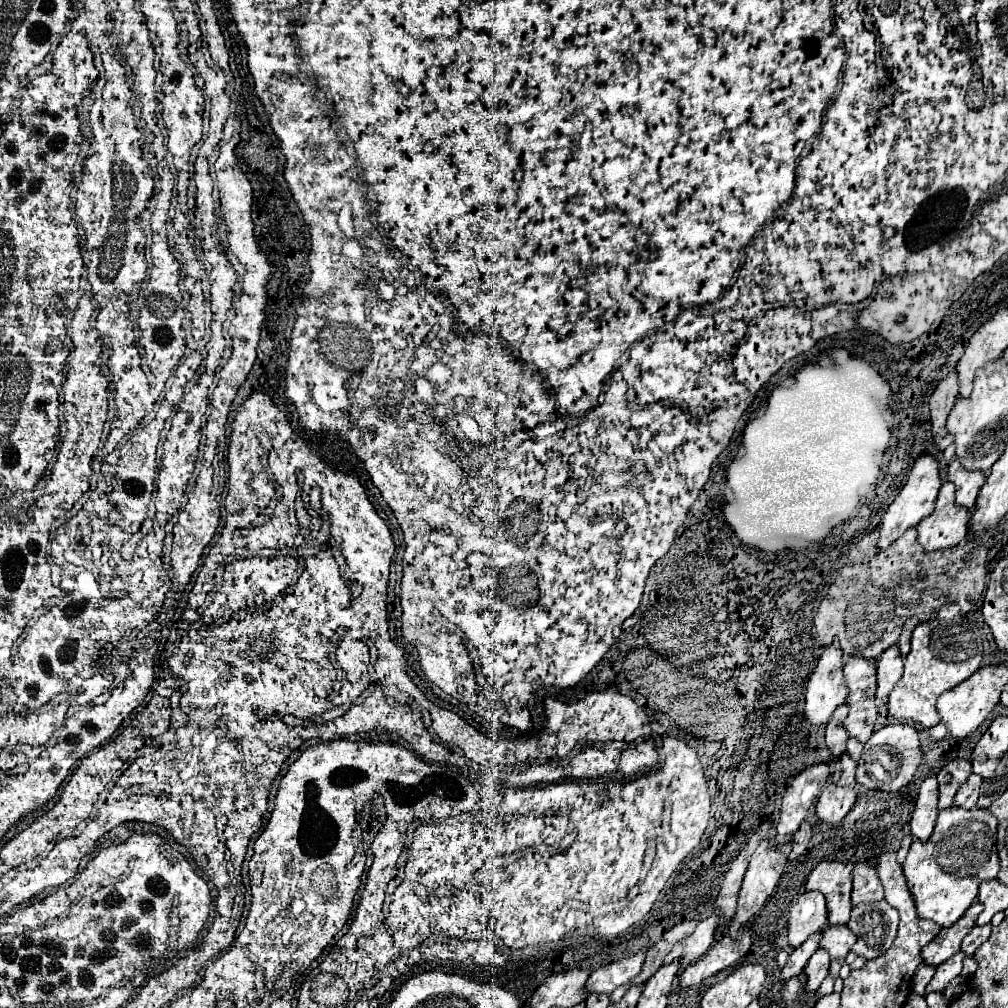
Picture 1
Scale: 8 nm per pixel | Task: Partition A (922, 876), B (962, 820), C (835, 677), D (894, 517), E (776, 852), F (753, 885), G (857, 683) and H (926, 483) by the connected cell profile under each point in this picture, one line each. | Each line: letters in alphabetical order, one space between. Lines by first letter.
A B
C
D H
E F
G

